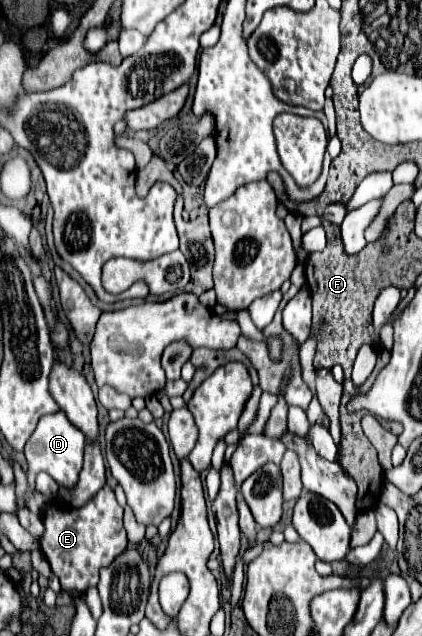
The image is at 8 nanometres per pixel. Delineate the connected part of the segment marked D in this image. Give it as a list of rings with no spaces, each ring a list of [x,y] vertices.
[[[62,412],[46,414],[46,416],[42,416],[38,420],[38,426],[36,426],[34,434],[26,442],[24,454],[26,454],[26,462],[28,462],[26,476],[28,476],[30,482],[34,482],[38,472],[48,472],[60,486],[72,488],[76,484],[76,480],[78,480],[80,470],[82,470],[84,434],[72,422],[68,422],[66,414],[62,414]]]

